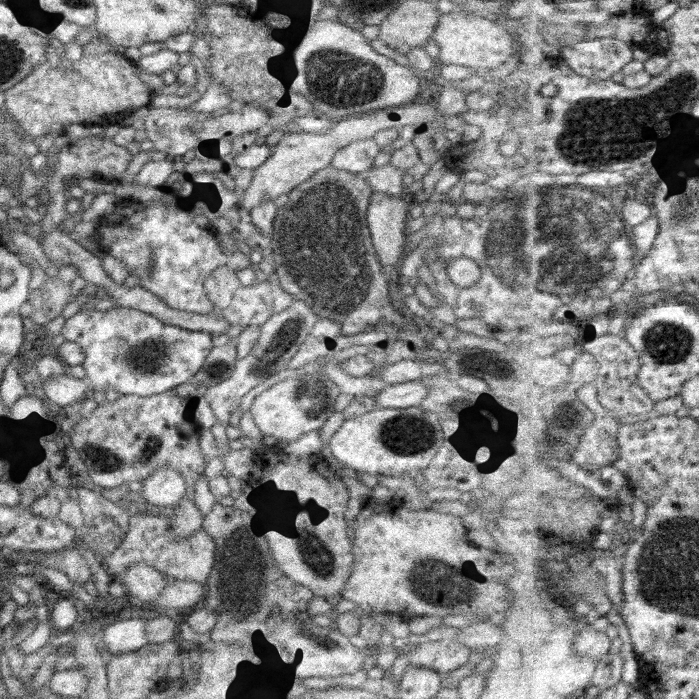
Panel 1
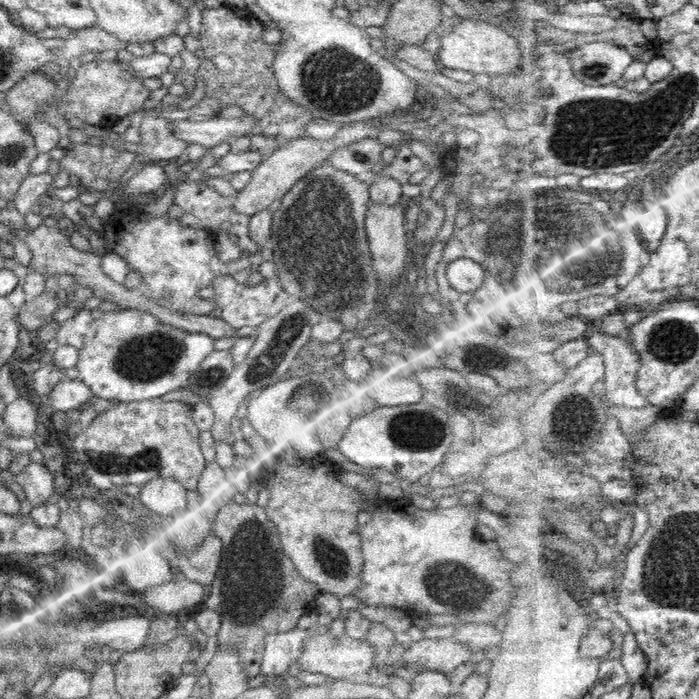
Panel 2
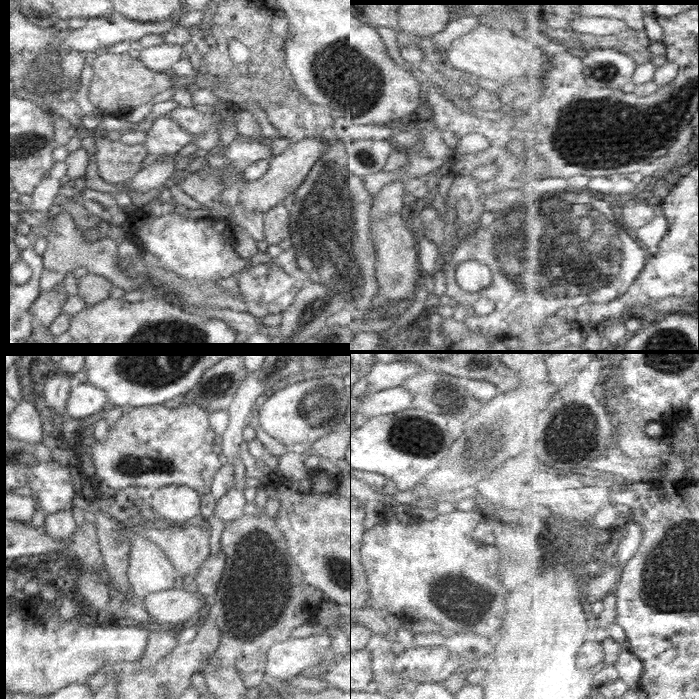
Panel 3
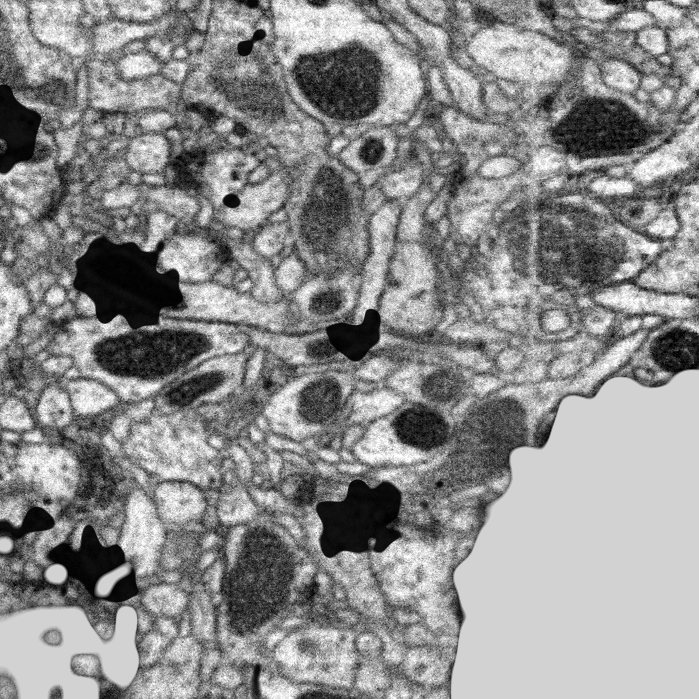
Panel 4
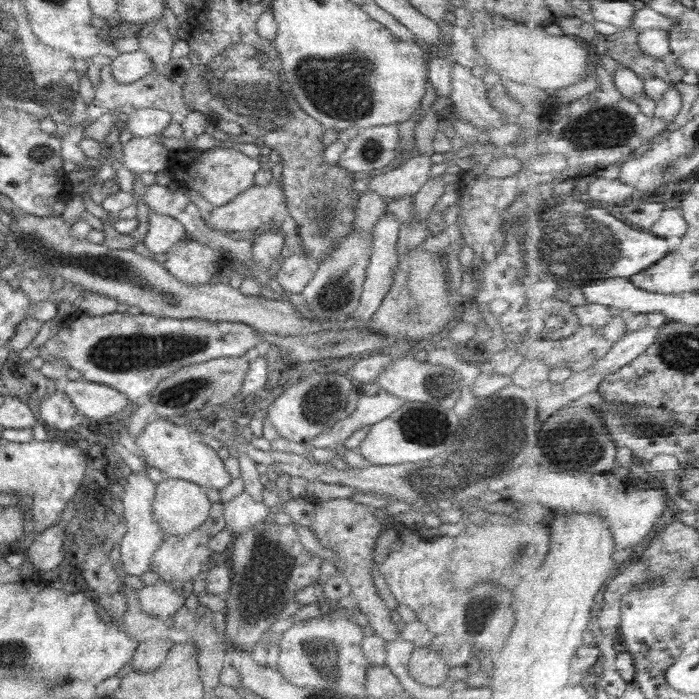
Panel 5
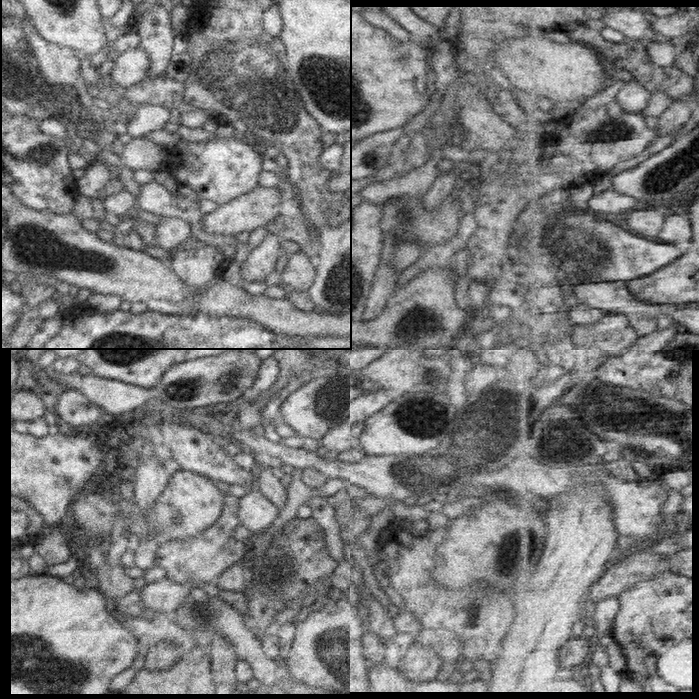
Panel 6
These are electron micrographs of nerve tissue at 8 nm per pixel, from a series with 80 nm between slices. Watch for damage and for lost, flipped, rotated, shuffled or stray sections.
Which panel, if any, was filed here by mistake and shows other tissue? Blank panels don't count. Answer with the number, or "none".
none

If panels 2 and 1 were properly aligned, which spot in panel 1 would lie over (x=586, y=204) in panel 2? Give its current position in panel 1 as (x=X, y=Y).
(x=591, y=201)

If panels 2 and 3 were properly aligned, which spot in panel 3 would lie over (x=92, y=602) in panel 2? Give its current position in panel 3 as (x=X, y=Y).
(x=93, y=612)

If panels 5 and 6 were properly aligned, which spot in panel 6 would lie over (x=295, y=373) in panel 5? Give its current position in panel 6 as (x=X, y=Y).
(x=305, y=367)

